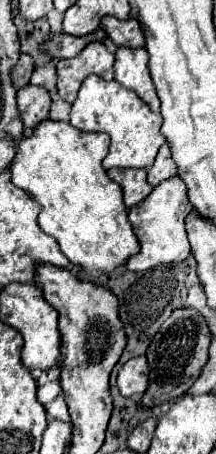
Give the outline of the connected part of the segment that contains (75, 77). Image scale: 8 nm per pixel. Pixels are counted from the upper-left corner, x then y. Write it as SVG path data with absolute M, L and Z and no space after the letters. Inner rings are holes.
M103 42L87 44L75 58L57 62L57 90L65 102L75 102L83 78L97 74L103 80L113 80L115 56Z

